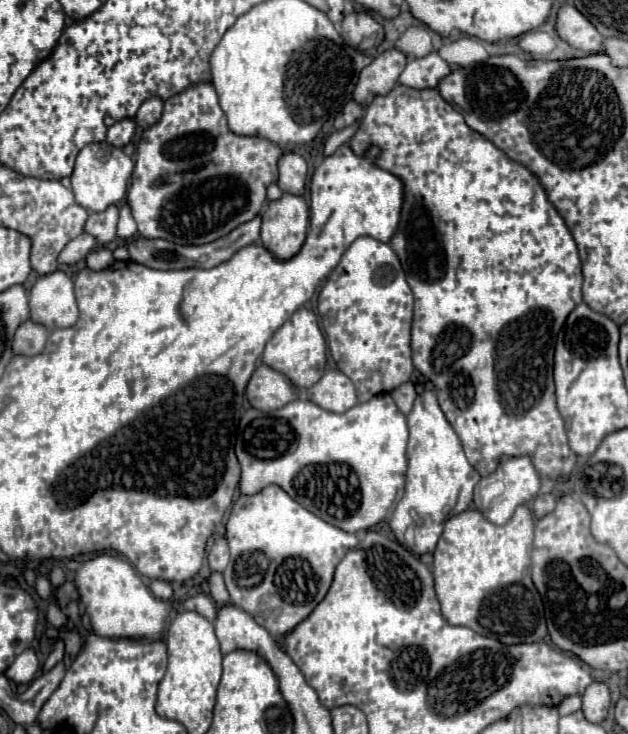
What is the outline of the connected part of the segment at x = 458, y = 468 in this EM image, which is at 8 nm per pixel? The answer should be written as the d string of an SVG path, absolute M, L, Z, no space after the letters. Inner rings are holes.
M425 389L417 395L411 413L407 415L409 447L407 447L407 485L395 507L389 527L397 541L415 555L433 553L443 533L443 525L453 515L465 511L473 501L473 489L479 483L479 473L465 459L459 437L439 409L433 391Z

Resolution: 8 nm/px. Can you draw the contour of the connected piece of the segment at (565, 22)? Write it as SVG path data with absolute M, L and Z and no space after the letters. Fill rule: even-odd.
M573 5L559 7L555 19L555 31L563 41L567 41L575 49L581 49L585 53L601 51L603 37Z

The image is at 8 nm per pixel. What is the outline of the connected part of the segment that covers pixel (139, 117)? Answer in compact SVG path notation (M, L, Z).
M151 97L139 107L139 111L135 115L135 123L141 129L149 129L151 125L155 125L161 119L161 115L163 115L163 101L157 97Z

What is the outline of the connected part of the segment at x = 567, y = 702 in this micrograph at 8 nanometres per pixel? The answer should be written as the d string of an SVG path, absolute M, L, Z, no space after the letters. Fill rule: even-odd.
M579 695L567 697L567 699L561 701L561 705L557 709L559 709L559 715L571 715L571 713L575 713L575 711L581 709L581 697Z

